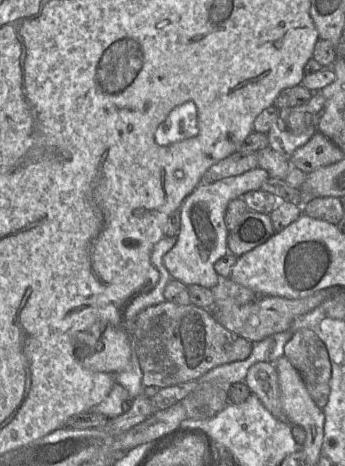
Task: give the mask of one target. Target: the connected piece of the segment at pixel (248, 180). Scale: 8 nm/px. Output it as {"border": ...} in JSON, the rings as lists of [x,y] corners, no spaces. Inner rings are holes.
{"border":[[[260,168],[248,170],[238,176],[224,178],[208,184],[199,184],[184,200],[180,209],[181,228],[174,247],[163,257],[163,265],[174,280],[186,286],[199,285],[214,288],[219,275],[214,269],[215,263],[228,251],[228,229],[225,212],[228,203],[249,191],[262,190],[262,185],[270,178],[269,173]]]}

